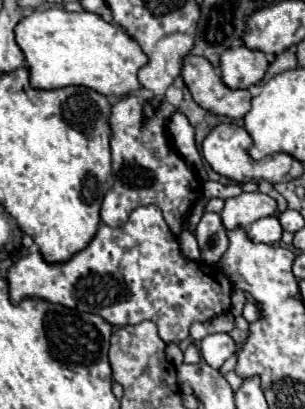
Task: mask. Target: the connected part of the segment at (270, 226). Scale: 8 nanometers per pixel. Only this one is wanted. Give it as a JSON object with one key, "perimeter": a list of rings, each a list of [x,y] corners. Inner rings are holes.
{"perimeter":[[[274,216],[260,218],[248,228],[248,238],[256,244],[276,244],[280,242],[280,236],[282,236],[282,226]]]}

